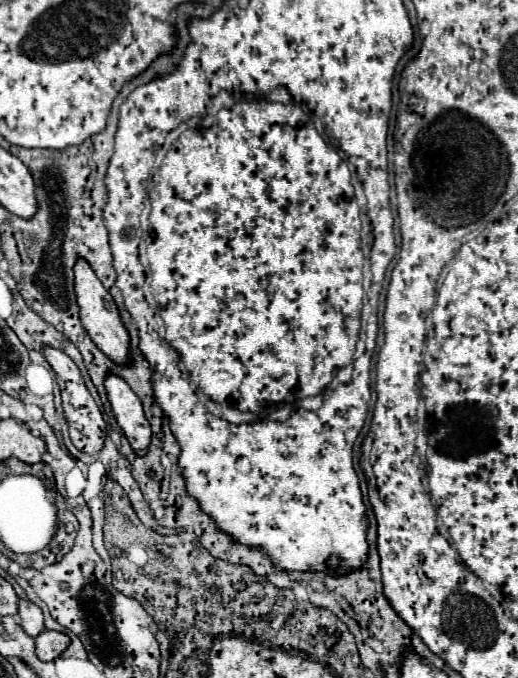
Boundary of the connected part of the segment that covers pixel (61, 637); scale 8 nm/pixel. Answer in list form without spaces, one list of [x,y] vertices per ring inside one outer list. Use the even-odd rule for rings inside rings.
[[[45,630],[35,638],[37,644],[37,658],[41,658],[43,662],[53,662],[57,660],[65,648],[69,646],[69,636],[63,632],[55,632],[55,630]]]

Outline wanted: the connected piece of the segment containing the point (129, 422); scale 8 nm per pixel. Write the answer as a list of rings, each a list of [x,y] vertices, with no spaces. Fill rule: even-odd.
[[[107,376],[105,380],[107,396],[113,406],[113,414],[123,434],[127,436],[135,454],[145,456],[151,444],[151,424],[143,414],[141,400],[133,394],[133,390],[117,376]]]

